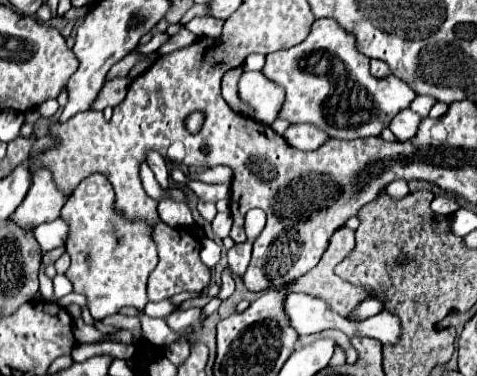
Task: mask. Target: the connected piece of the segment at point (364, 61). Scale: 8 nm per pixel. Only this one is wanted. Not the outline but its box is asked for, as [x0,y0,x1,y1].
[263,20,415,140]

